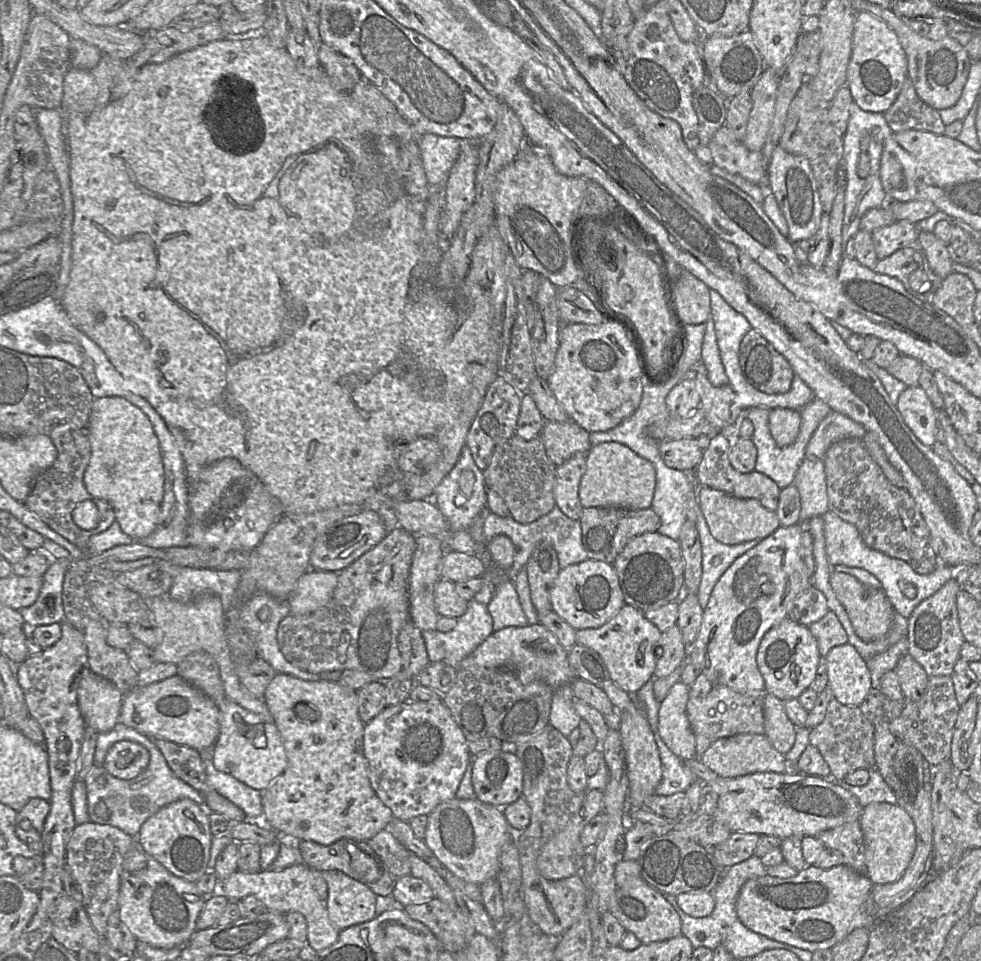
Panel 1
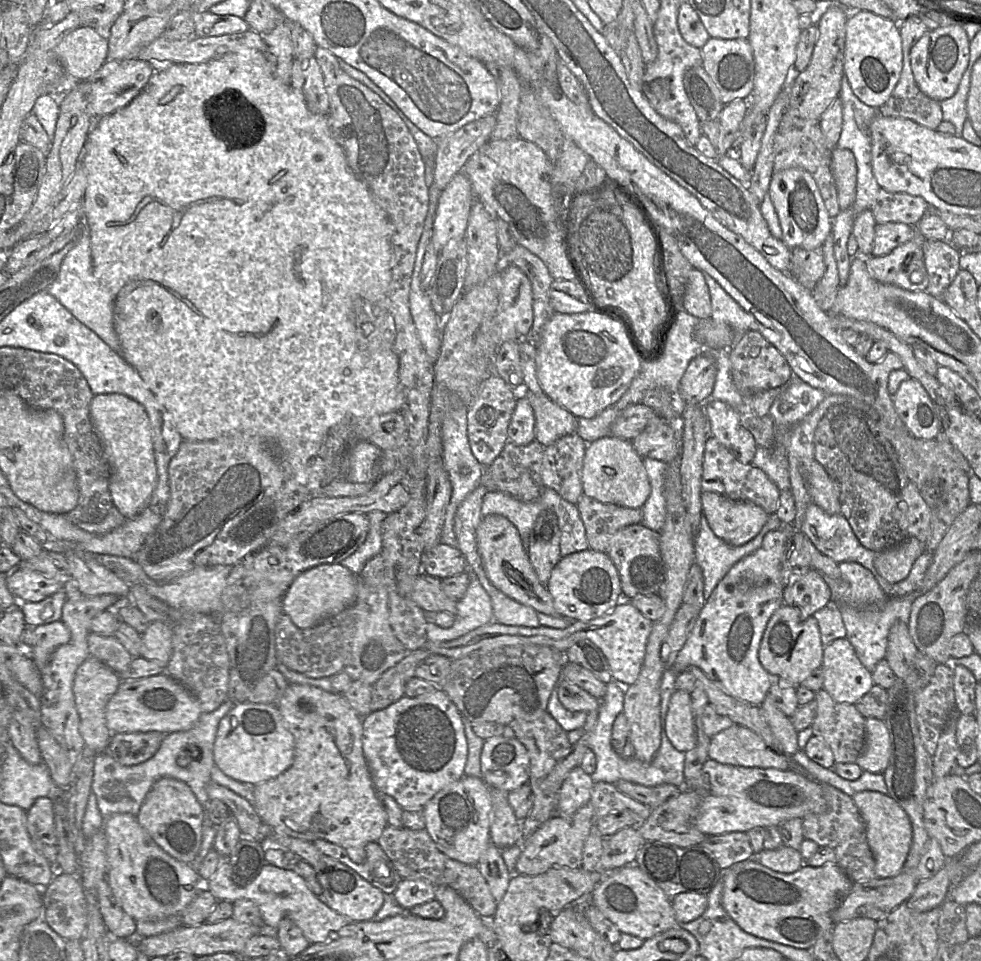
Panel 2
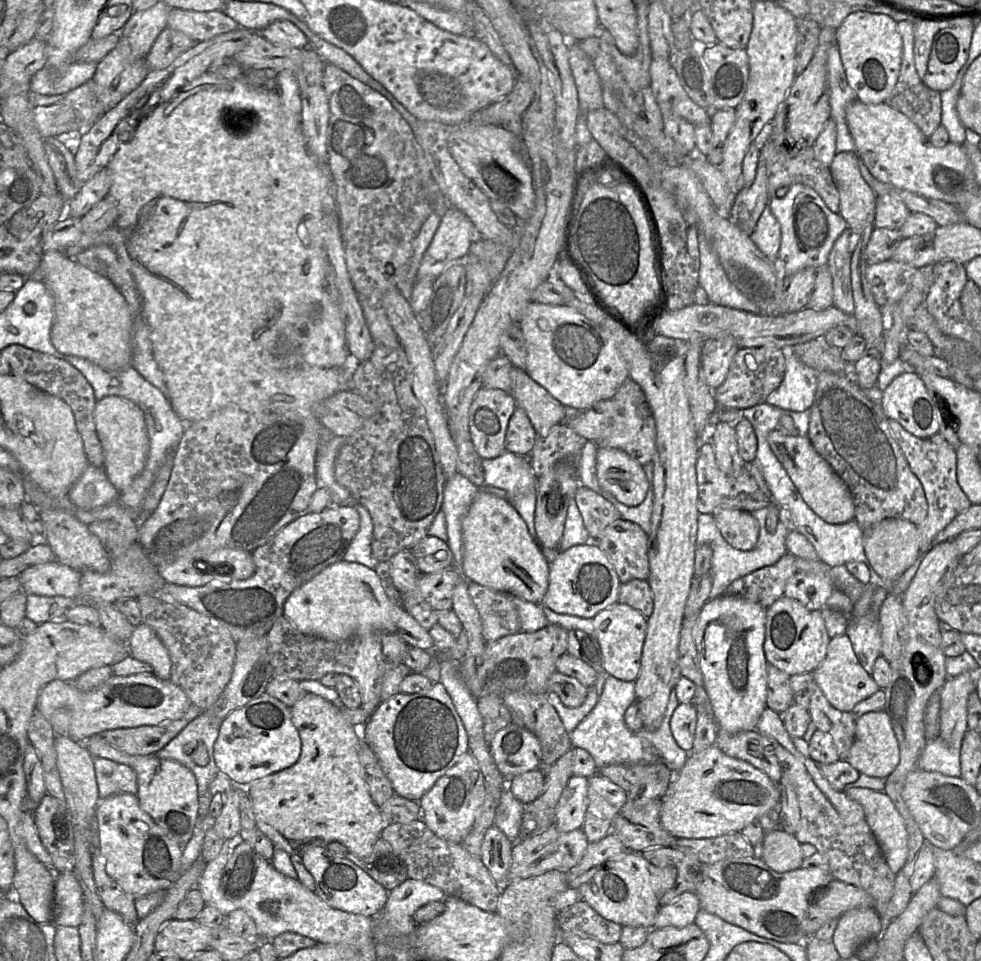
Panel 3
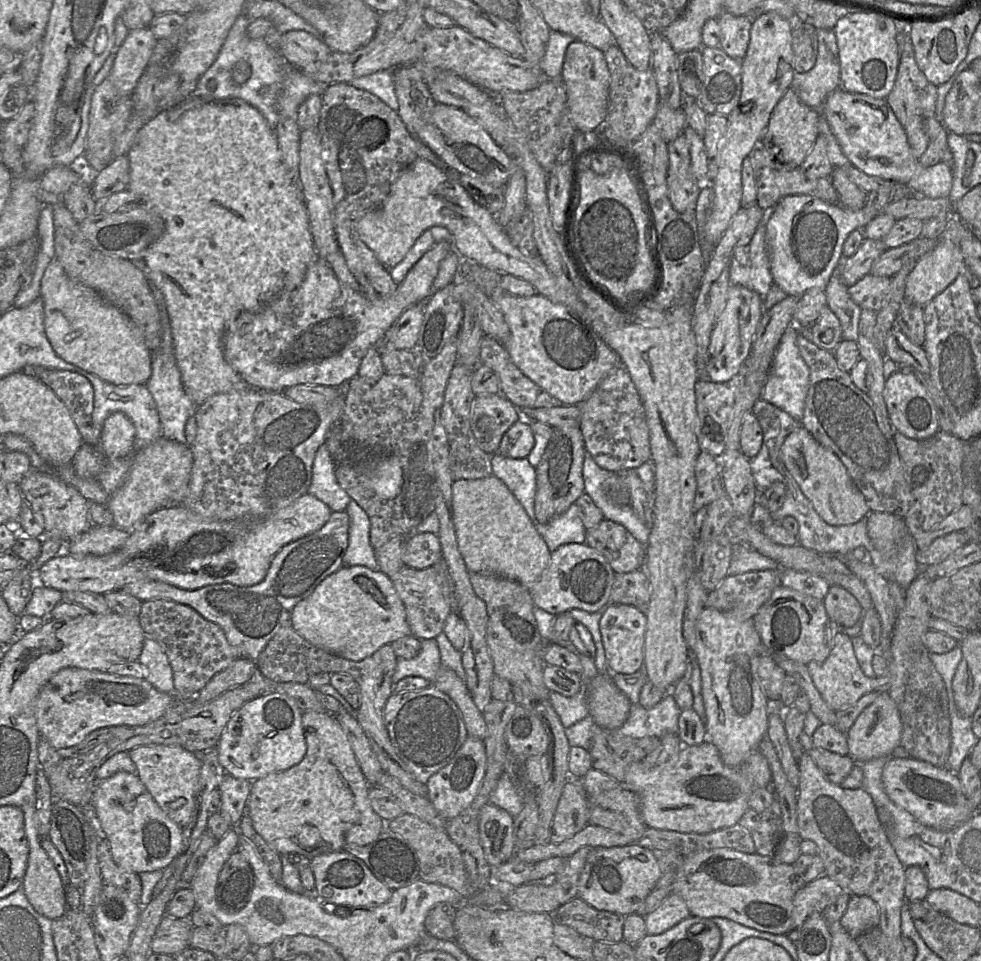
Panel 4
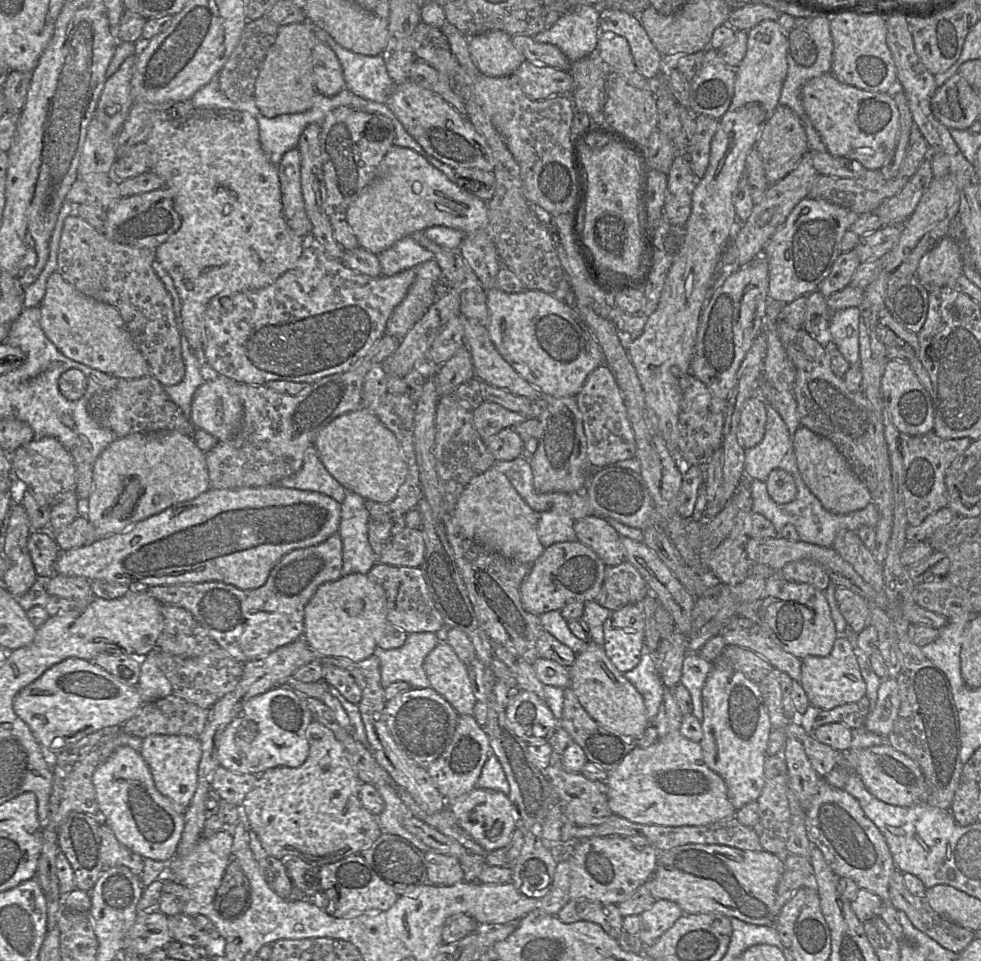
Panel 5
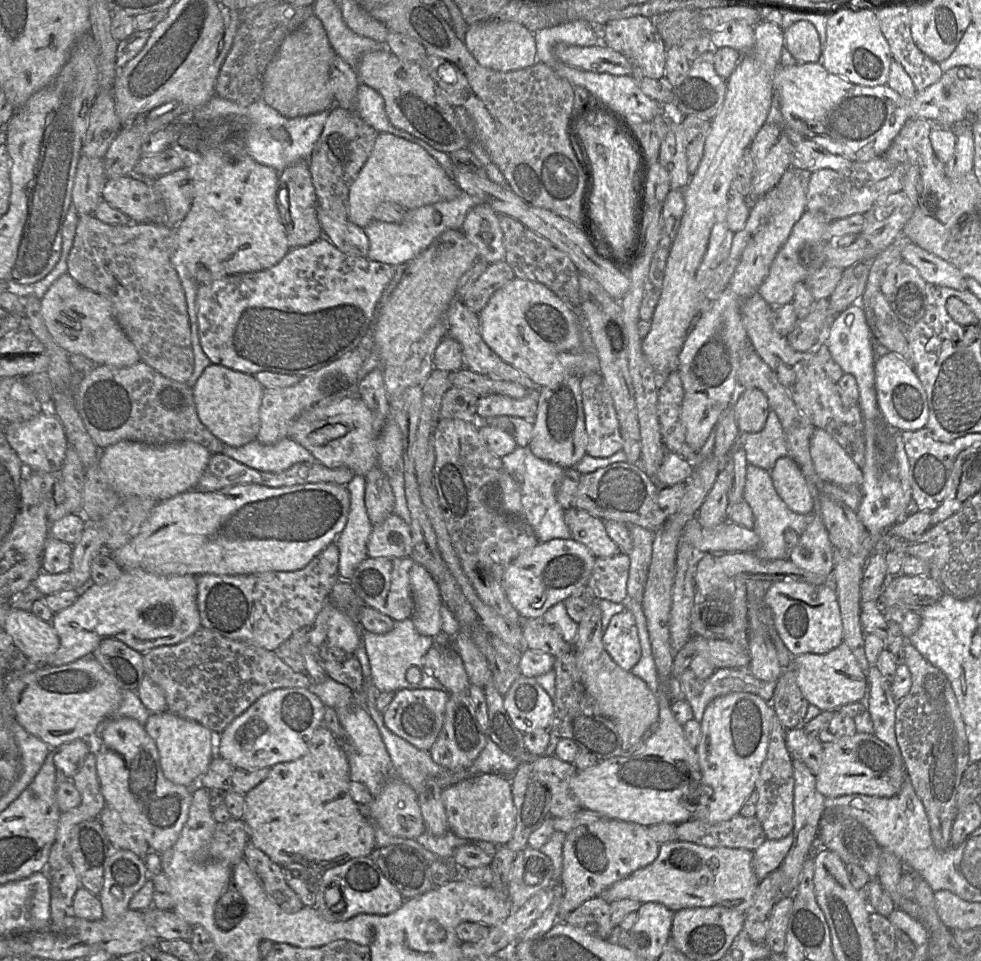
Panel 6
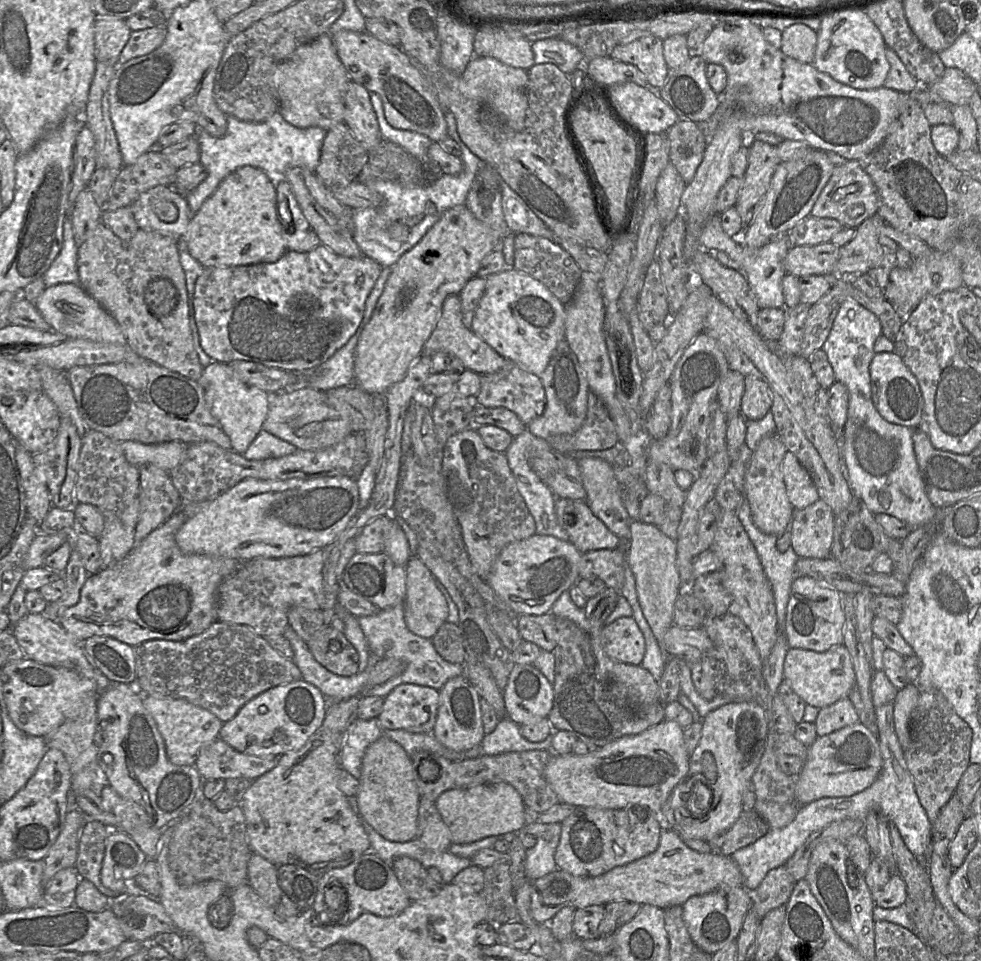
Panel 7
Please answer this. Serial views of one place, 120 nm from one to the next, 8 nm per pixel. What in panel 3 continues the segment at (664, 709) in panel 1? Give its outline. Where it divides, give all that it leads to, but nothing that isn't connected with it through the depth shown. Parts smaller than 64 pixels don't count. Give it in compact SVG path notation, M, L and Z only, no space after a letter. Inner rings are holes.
M680 703L675 709L670 728L672 735L683 750L690 752L693 747L697 725L697 709L690 703Z

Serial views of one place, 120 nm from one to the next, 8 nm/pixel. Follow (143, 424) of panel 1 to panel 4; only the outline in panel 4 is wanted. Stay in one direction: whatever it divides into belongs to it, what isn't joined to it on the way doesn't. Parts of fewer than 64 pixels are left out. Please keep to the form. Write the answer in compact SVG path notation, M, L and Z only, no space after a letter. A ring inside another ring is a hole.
M121 412L109 415L100 434L100 448L106 459L132 456L135 452L136 429L131 420Z

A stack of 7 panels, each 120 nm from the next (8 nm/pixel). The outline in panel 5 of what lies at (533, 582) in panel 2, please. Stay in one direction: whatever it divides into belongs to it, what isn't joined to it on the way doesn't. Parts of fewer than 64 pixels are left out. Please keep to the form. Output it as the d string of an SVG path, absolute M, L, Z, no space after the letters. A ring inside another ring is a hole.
M494 466L467 483L456 503L453 516L467 539L515 561L532 565L545 549L537 534L539 513L525 502L505 474Z

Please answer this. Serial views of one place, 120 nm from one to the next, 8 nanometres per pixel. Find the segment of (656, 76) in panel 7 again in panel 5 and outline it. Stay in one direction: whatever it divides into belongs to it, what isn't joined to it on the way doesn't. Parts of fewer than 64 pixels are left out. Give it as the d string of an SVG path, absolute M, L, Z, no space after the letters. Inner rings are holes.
M607 8L600 12L599 25L604 35L619 35L628 41L633 61L642 75L654 78L662 71L663 57L649 38L639 16Z

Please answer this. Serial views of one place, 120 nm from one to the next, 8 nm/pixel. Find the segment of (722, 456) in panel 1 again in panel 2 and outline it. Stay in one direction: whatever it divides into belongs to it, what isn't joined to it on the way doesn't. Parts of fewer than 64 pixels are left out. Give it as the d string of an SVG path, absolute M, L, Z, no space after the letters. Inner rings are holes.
M714 437L706 439L701 489L702 492L715 492L735 501L753 502L769 515L776 512L781 493L777 485L761 469L739 462L732 451Z

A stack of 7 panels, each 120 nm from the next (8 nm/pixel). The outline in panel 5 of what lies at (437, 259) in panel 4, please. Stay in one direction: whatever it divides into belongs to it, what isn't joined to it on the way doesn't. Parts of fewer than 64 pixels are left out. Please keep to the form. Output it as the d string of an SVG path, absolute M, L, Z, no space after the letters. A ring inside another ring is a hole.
M311 240L307 241L296 263L283 273L273 284L254 291L242 291L225 296L213 297L204 314L204 357L213 373L250 385L265 385L273 380L313 383L325 376L347 371L359 363L372 345L386 334L386 325L394 309L407 295L416 277L416 269L410 268L392 276L370 277L361 274L342 261L328 256Z

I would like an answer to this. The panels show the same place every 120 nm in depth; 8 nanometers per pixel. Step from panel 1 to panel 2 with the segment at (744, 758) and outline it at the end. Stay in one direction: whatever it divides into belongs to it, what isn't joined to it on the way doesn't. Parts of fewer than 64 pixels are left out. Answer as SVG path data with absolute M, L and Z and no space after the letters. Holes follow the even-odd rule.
M733 725L712 737L708 758L733 766L775 768L781 771L791 769L789 756L773 750L762 737L740 725Z

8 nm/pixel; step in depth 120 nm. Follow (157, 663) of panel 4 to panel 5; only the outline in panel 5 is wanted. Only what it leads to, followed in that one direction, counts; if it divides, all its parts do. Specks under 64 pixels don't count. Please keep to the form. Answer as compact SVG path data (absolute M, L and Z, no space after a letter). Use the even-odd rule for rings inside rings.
M153 649L145 656L141 664L137 686L144 704L174 694L171 683L157 666L157 656L160 653L159 649Z

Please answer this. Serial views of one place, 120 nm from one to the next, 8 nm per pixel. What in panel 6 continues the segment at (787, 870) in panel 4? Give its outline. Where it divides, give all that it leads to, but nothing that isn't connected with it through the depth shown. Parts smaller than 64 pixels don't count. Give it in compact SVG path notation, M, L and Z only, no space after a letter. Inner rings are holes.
M688 841L660 844L657 858L628 877L615 882L599 897L609 904L633 899L641 903L659 902L676 912L684 908L722 905L747 912L759 885L753 866L753 851L743 848L707 847Z

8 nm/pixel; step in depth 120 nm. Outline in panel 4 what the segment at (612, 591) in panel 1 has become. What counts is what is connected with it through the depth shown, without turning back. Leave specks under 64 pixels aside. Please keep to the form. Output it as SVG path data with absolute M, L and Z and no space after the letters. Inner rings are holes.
M568 543L551 552L547 568L529 592L535 607L554 615L572 609L596 612L609 604L614 576L608 561L594 548L586 543Z

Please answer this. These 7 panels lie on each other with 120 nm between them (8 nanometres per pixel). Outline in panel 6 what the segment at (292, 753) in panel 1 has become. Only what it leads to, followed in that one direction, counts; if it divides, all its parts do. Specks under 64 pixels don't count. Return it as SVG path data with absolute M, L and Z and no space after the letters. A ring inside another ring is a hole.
M320 725L314 731L303 757L275 764L268 776L245 795L243 821L248 829L249 840L280 866L298 863L317 871L325 871L354 858L370 856L376 848L374 828L352 799L350 781L346 752L332 732Z

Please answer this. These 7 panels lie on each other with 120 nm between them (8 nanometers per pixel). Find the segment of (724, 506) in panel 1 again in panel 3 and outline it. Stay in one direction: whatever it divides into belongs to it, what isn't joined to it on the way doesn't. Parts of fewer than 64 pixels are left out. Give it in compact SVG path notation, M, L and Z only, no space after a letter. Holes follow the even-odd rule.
M721 509L714 514L714 520L723 538L735 549L749 551L755 548L760 526L751 512L739 509Z

